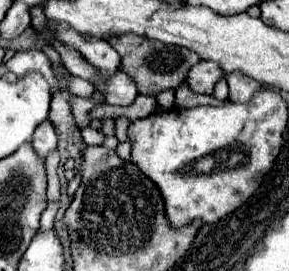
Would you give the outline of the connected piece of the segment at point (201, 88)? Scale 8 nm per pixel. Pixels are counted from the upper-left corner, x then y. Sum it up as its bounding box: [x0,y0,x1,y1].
[185,61,223,95]

